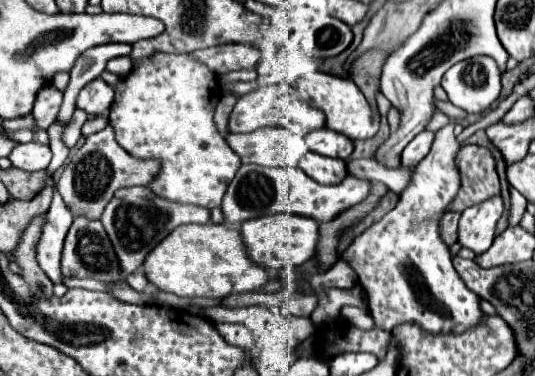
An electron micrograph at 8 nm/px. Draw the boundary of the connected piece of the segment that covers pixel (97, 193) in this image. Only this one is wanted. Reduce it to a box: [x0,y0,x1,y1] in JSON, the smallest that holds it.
[56,124,160,220]

